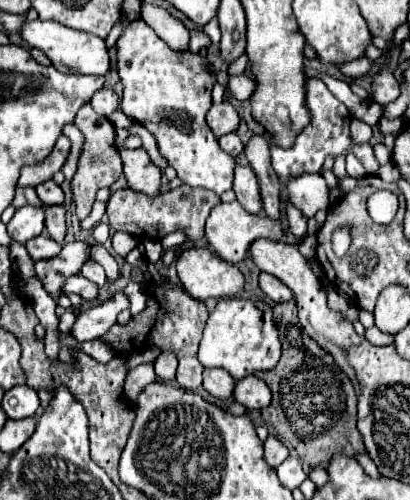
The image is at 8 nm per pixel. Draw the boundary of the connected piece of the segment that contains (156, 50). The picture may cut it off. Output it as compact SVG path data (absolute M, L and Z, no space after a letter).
M136 20L130 22L124 30L124 34L116 42L118 46L118 74L124 84L122 90L122 112L130 118L134 118L138 124L146 126L158 140L158 148L162 156L168 160L168 164L178 172L178 178L184 180L188 186L198 186L216 192L218 196L226 190L232 188L232 178L234 178L234 168L236 160L226 154L218 146L218 138L206 124L206 112L212 106L212 86L214 86L214 76L208 74L208 60L202 58L200 54L184 52L178 54L170 50L170 46L156 36L156 32L144 22Z

